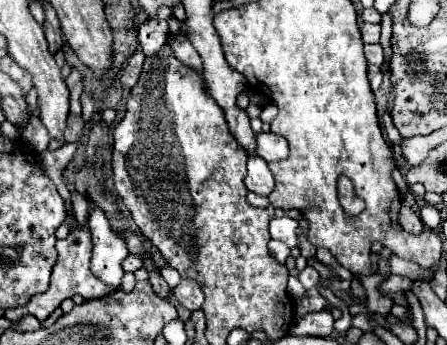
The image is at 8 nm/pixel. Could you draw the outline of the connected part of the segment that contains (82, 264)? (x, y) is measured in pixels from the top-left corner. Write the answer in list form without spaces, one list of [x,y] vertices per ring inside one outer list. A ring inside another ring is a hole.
[[[76,225],[76,229],[70,231],[70,235],[62,241],[56,241],[56,249],[58,249],[58,261],[54,265],[54,273],[52,273],[52,283],[50,289],[46,293],[34,295],[34,299],[30,299],[30,303],[26,305],[28,313],[34,315],[38,321],[44,321],[54,309],[60,307],[60,303],[68,297],[74,295],[82,295],[84,299],[94,299],[94,297],[106,297],[108,293],[112,293],[112,287],[104,285],[98,277],[92,275],[90,271],[90,255],[92,255],[92,239],[90,239],[90,231],[84,225]]]

